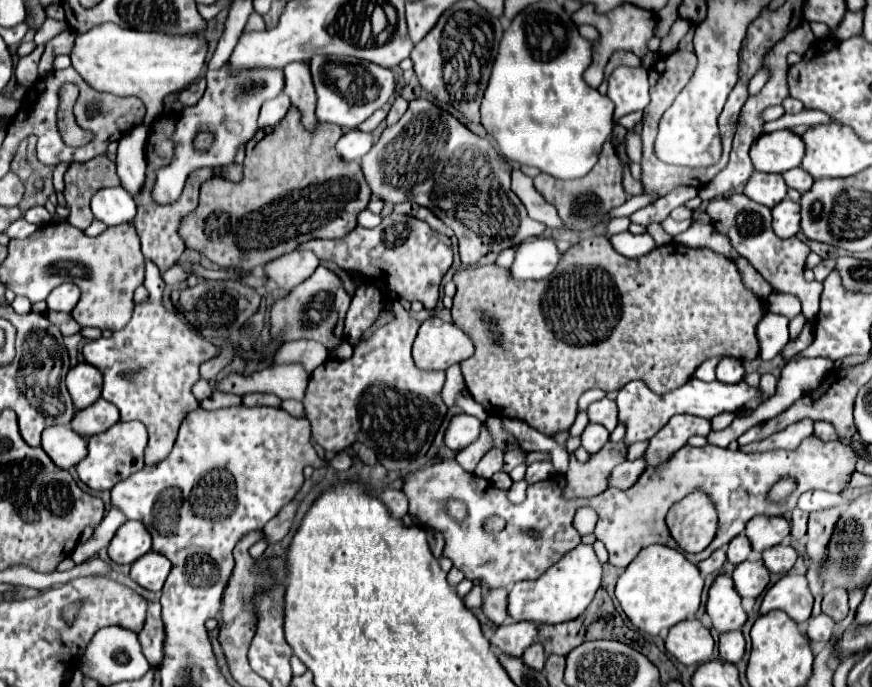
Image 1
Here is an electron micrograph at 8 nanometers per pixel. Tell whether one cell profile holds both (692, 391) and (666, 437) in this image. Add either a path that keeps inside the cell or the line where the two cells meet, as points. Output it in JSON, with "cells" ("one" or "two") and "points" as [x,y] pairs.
{"cells":"two","points":[[649,441],[676,415],[697,415],[698,417],[711,420]]}

